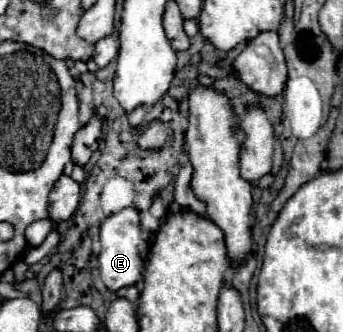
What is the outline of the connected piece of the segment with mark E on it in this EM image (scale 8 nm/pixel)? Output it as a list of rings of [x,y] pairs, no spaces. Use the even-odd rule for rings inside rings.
[[[126,207],[106,217],[100,225],[100,241],[102,241],[102,249],[100,249],[98,261],[100,261],[100,277],[104,285],[110,291],[118,291],[120,287],[134,285],[142,275],[142,263],[144,263],[142,255],[146,249],[146,241],[140,237],[138,211],[134,207]]]

